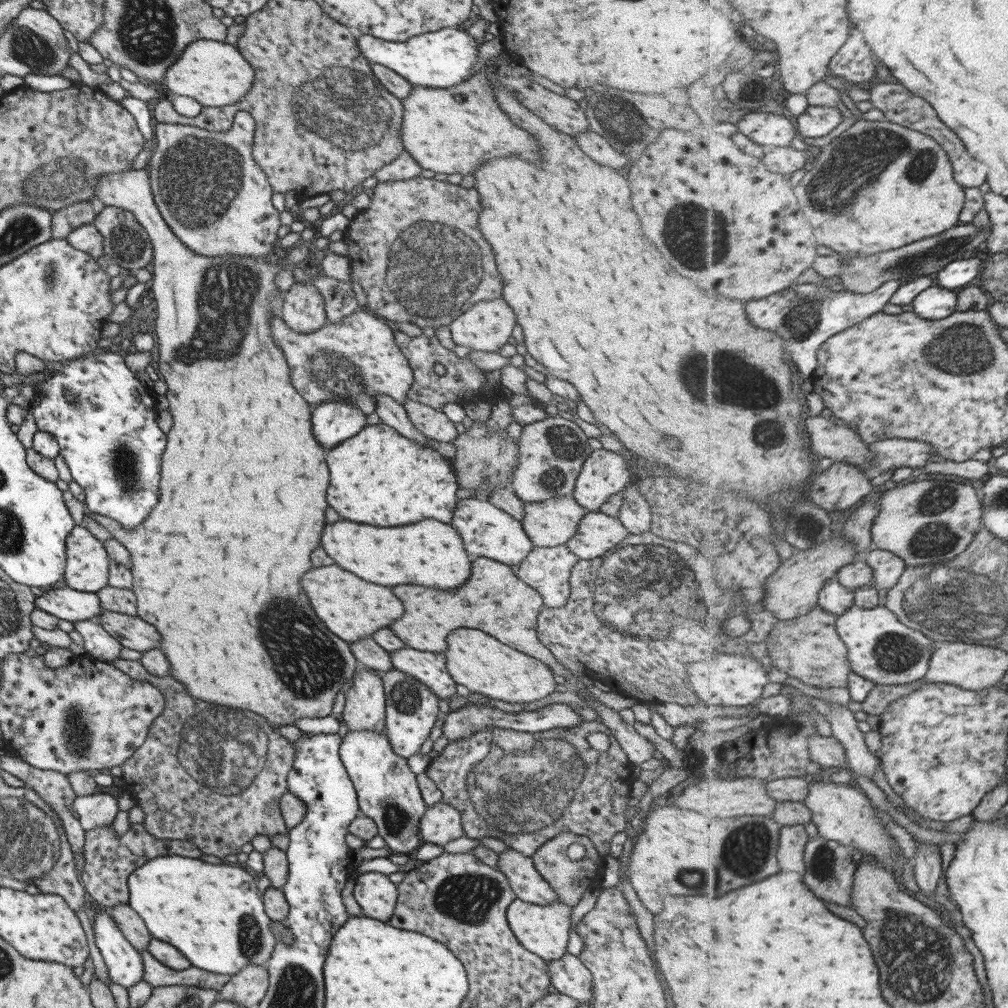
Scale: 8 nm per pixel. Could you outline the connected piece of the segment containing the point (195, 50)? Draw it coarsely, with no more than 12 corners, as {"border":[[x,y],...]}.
{"border":[[224,41],[190,42],[161,87],[201,107],[235,104],[253,70]]}

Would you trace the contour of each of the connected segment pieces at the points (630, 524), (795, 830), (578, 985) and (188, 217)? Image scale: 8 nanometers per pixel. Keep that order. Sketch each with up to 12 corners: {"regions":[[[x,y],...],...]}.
{"regions":[[[635,481],[621,492],[617,512],[628,534],[649,531],[651,515]],[[805,825],[782,827],[777,857],[783,871],[806,872]],[[578,957],[547,962],[551,986],[581,1004],[592,976]],[[153,123],[150,192],[195,255],[264,258],[279,212],[227,131]]]}

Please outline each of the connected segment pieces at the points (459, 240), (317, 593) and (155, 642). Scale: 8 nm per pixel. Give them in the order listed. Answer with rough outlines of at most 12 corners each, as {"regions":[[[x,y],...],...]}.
{"regions":[[[377,183],[344,230],[366,310],[446,326],[501,278],[473,188]],[[335,564],[299,586],[346,643],[389,626],[403,606],[389,588]],[[101,610],[95,622],[121,646],[158,649],[155,628],[138,617]]]}

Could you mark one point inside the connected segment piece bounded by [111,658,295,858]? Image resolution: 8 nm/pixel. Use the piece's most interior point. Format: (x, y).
(219, 771)

